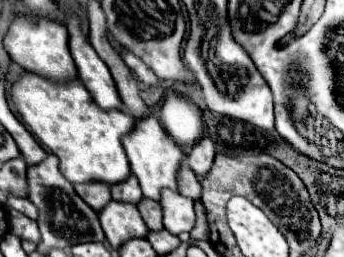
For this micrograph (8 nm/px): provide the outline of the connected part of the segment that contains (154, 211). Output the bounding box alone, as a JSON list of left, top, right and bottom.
[137,197,163,231]

